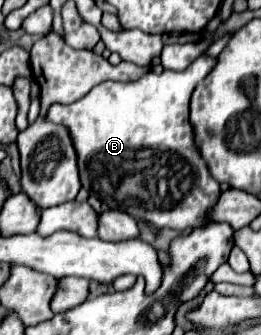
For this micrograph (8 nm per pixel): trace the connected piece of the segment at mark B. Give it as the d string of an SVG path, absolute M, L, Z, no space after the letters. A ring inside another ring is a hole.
M203 54L181 72L163 70L161 74L147 72L147 76L131 82L101 82L73 104L53 104L49 108L49 120L69 128L79 156L83 188L89 194L95 190L99 200L103 200L109 208L123 210L135 220L149 220L157 228L183 232L207 224L207 210L219 200L221 190L219 182L211 176L207 162L199 156L189 120L189 100L191 92L211 72L213 64L217 64L217 58Z

